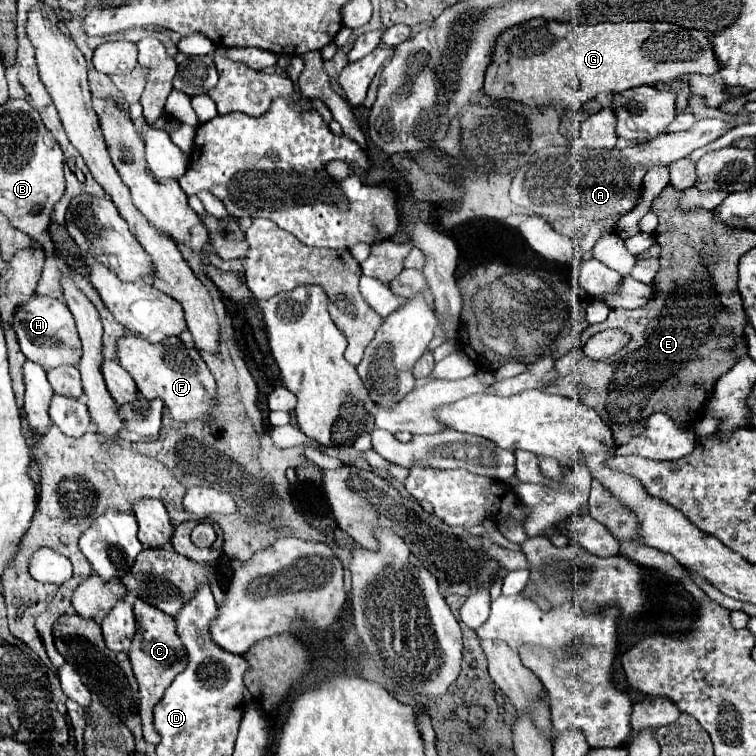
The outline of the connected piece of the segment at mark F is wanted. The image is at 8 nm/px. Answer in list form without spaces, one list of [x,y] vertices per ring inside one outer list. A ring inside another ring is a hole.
[[[124,336],[118,346],[120,366],[134,378],[140,394],[146,400],[160,398],[176,422],[192,422],[212,416],[216,404],[216,380],[208,370],[206,362],[200,358],[196,348],[186,346],[180,338],[168,338],[160,344],[148,344],[138,336]]]

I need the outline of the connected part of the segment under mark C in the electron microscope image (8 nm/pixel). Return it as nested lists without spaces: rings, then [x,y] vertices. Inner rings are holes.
[[[136,600],[134,602],[134,616],[136,616],[136,636],[132,640],[132,648],[128,652],[130,662],[132,662],[132,670],[134,676],[140,684],[140,718],[142,718],[142,728],[144,728],[144,738],[150,744],[158,744],[160,742],[160,734],[154,730],[154,706],[158,704],[158,700],[162,698],[164,690],[168,688],[168,684],[174,680],[176,674],[180,674],[186,666],[188,666],[188,654],[176,634],[176,620],[168,614],[164,614],[162,610],[158,610],[156,606],[144,602],[144,600]]]

